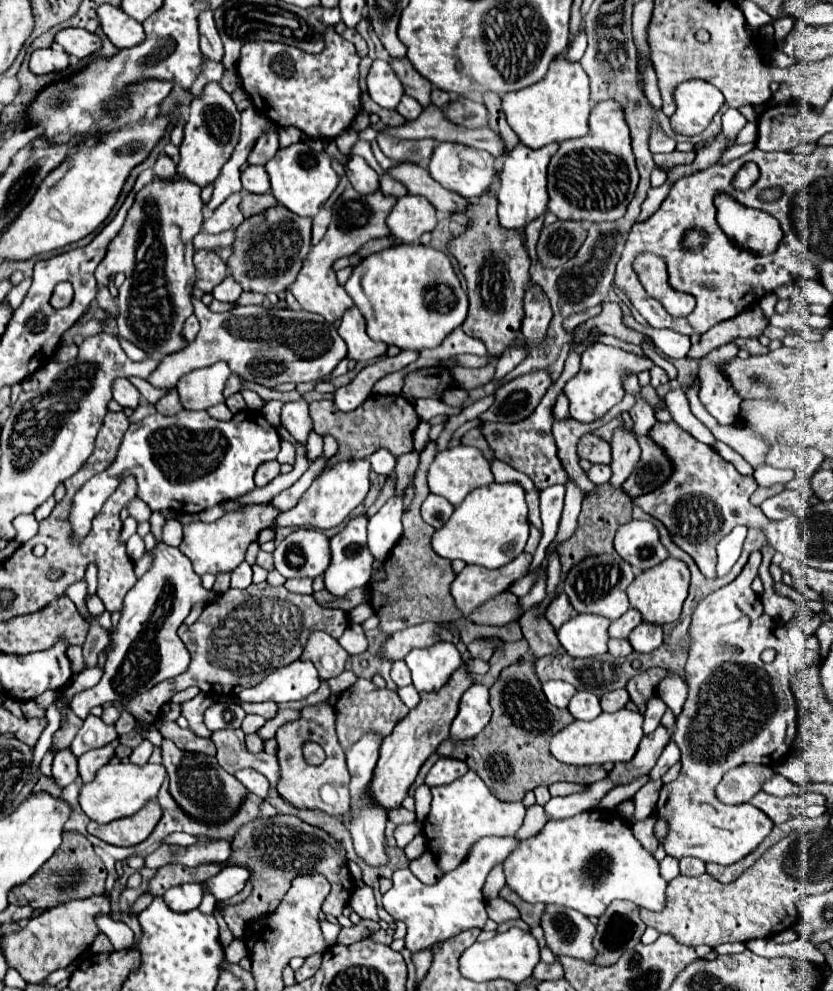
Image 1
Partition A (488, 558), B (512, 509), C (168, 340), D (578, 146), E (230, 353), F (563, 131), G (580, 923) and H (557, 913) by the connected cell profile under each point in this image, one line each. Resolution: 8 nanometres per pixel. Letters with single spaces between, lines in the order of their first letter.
A B
C
D
E
F
G H

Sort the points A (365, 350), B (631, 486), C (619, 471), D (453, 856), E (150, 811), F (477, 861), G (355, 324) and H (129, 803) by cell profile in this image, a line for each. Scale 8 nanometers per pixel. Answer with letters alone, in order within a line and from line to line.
A G
B
C
D
E
F
H

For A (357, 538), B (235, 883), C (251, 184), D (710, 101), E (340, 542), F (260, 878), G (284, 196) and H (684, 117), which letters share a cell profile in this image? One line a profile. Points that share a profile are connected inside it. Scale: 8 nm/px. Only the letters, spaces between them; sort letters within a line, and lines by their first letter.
A E
B
C
D H
F
G

